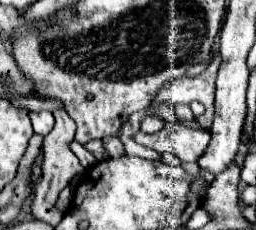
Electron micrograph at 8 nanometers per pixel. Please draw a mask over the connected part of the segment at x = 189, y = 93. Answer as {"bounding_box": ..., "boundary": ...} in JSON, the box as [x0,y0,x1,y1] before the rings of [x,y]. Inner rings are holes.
{"bounding_box":[154,56,220,130],"boundary":[[[216,56],[200,76],[166,82],[166,86],[154,98],[154,104],[156,106],[188,104],[192,100],[198,100],[198,102],[204,104],[206,112],[202,114],[202,118],[196,118],[196,120],[202,128],[208,130],[212,126],[212,120],[214,120],[214,82],[216,82],[218,66],[220,66],[220,60]]]}

